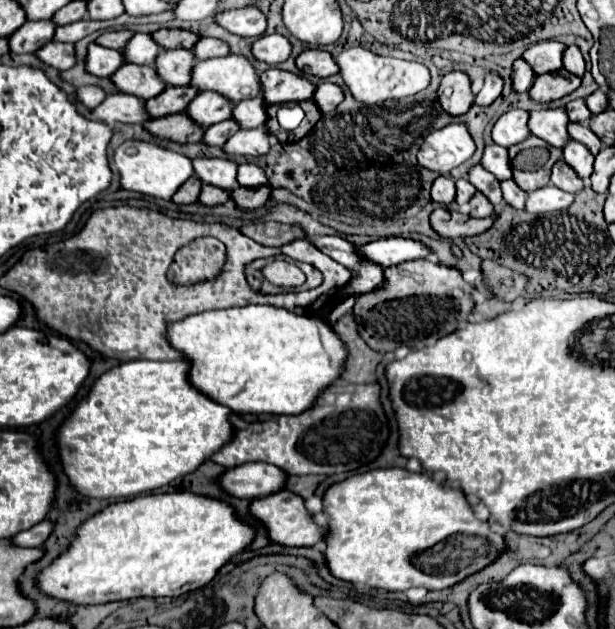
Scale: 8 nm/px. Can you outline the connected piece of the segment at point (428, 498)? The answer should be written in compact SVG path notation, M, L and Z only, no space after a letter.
M375 468L375 470L369 470L369 472L363 472L363 474L353 474L341 482L335 482L331 484L325 494L323 494L323 512L329 516L329 522L327 522L327 534L325 534L325 544L327 548L323 550L323 556L325 556L325 562L327 562L327 568L329 572L339 578L339 580L345 580L345 582L353 582L353 584L367 584L371 588L381 588L381 590L387 590L387 592L397 592L397 590L409 590L411 586L423 586L427 590L443 590L443 588L449 588L457 582L461 582L461 578L467 578L469 574L475 574L477 570L485 568L489 562L495 560L497 554L501 554L503 550L503 536L495 534L489 530L489 524L487 522L481 522L473 516L473 510L471 506L467 504L465 496L459 492L459 490L451 490L451 488L445 488L441 484L435 484L429 476L417 472L407 472L403 468Z

